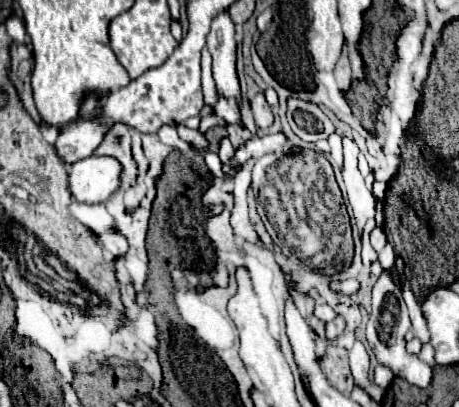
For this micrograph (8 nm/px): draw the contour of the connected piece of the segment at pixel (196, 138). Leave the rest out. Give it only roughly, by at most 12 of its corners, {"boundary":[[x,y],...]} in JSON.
{"boundary":[[177,126],[179,136],[193,148],[205,148],[205,138],[197,130]]}

